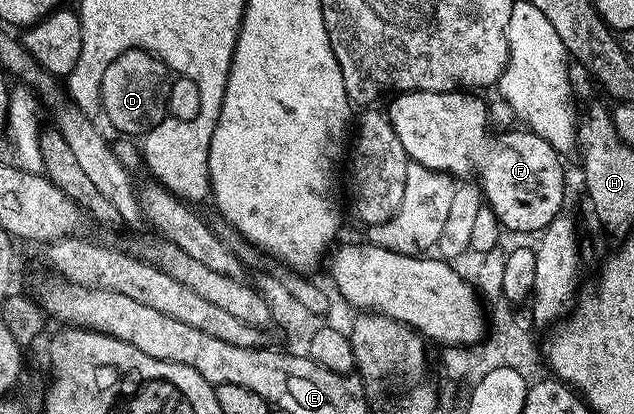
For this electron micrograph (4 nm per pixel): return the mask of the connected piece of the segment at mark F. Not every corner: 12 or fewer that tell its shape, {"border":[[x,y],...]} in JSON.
{"border":[[529,129],[483,145],[480,186],[505,230],[563,210],[564,159]]}

